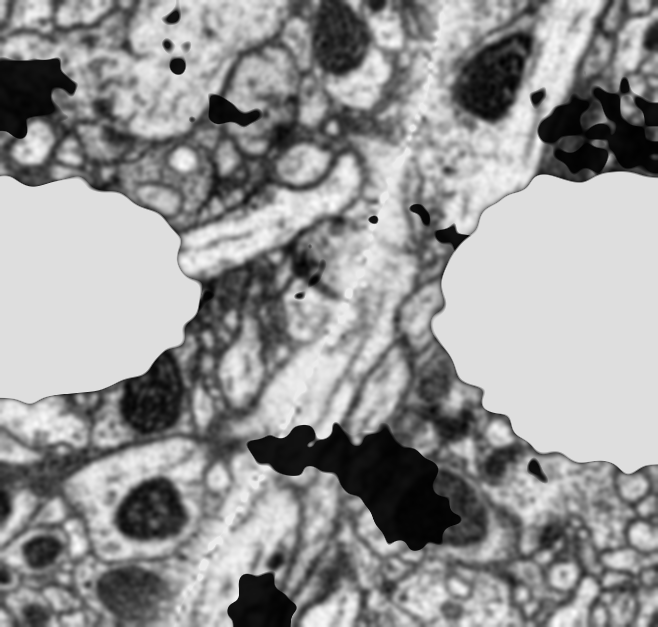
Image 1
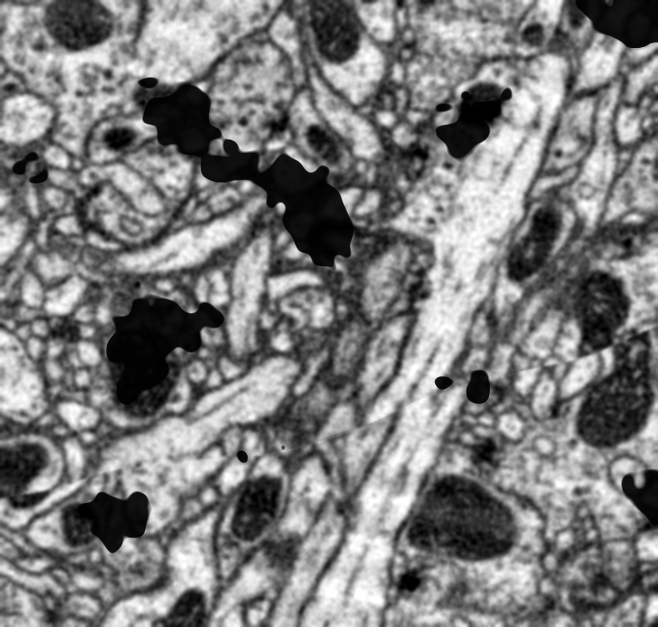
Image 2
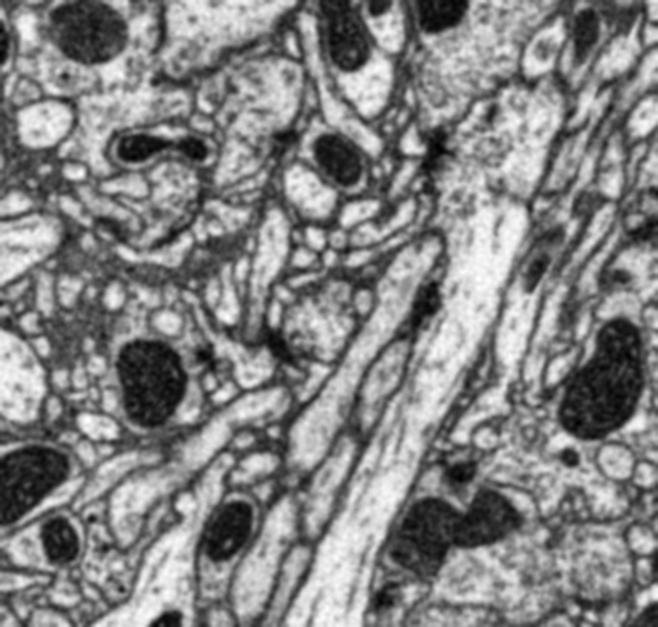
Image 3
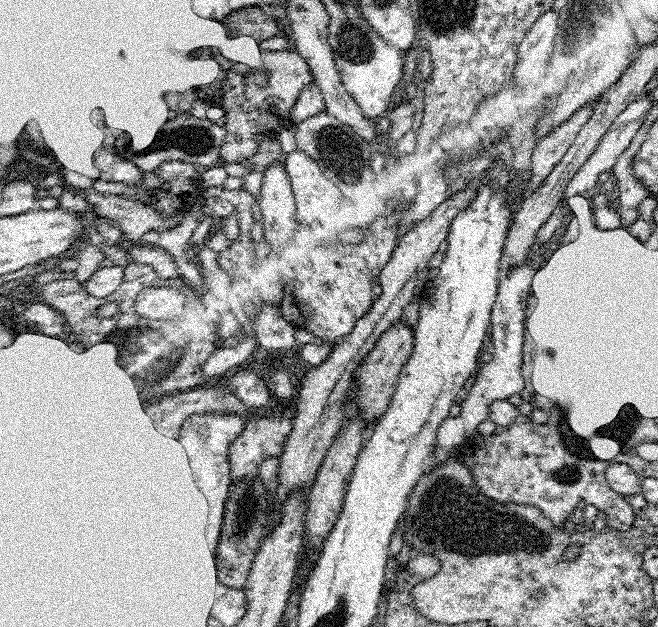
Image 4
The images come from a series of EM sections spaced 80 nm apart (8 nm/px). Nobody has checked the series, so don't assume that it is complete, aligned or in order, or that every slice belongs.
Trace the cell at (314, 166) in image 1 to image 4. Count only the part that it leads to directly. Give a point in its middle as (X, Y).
(317, 197)

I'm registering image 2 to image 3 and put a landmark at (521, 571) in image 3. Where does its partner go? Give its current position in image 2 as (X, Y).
(533, 583)

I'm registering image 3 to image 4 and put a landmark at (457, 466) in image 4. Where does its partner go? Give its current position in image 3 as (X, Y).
(440, 491)

